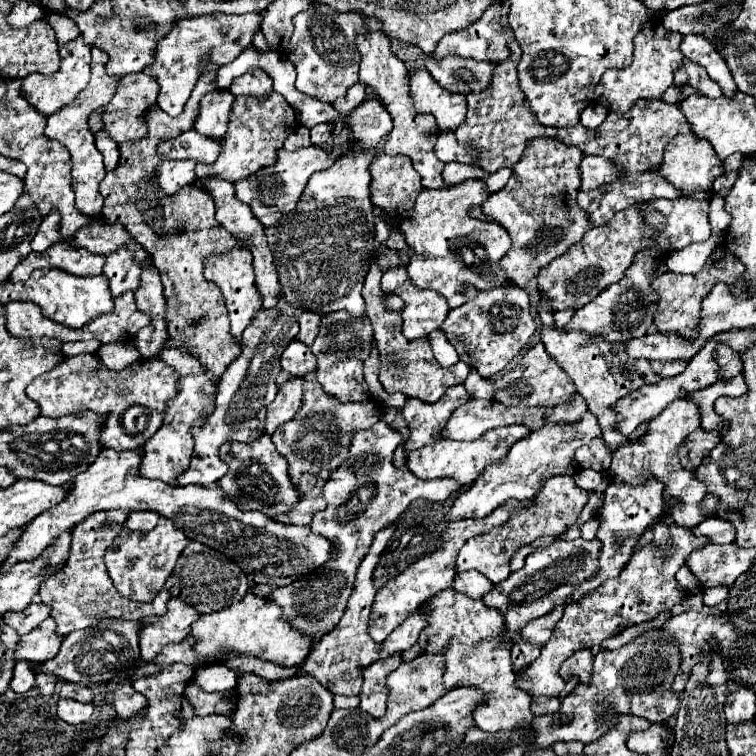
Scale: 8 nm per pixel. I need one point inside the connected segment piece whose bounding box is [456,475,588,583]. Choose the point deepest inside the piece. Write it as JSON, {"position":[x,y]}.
{"position":[559,503]}

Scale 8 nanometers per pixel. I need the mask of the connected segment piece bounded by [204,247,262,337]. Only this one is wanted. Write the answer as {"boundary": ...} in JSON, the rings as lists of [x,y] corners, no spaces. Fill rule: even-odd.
{"boundary":[[[234,247],[220,255],[208,255],[204,261],[204,277],[220,287],[224,295],[224,303],[230,317],[230,333],[240,337],[242,331],[250,325],[254,315],[262,309],[262,297],[254,287],[254,269],[252,269],[252,253],[246,247]]]}

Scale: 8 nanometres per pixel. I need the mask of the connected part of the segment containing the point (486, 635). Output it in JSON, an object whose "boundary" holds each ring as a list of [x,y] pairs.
{"boundary":[[[448,587],[436,593],[428,603],[426,609],[426,627],[420,631],[418,643],[424,651],[440,653],[444,647],[446,653],[446,673],[444,683],[446,687],[454,685],[468,685],[486,691],[488,701],[474,711],[474,721],[482,731],[516,731],[522,729],[526,739],[532,741],[532,721],[534,713],[530,711],[530,695],[522,693],[514,687],[516,675],[510,663],[510,647],[502,639],[502,613],[486,607],[480,599],[470,599]]]}

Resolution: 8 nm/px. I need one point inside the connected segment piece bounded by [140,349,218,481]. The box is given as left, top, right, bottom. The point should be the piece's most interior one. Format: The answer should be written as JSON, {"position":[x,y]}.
{"position":[168,453]}

